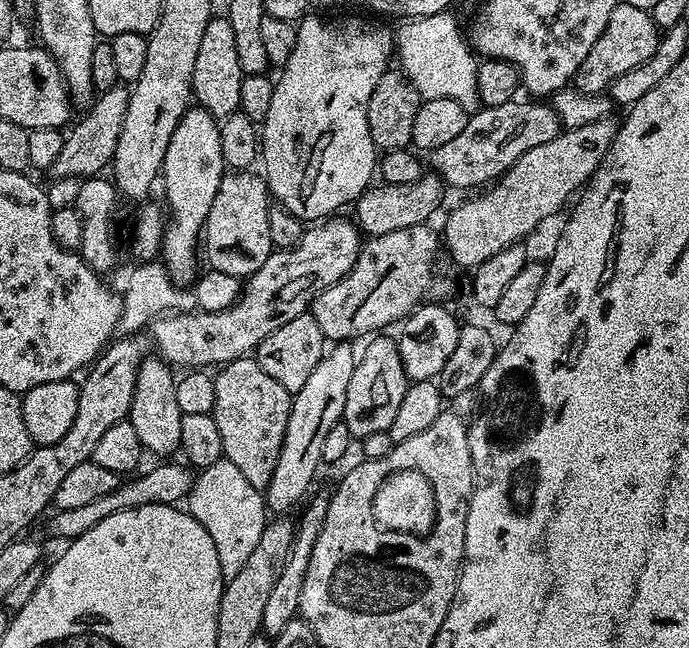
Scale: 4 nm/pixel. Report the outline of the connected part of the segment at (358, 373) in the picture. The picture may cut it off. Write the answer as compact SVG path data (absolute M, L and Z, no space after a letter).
M376 334L367 341L364 352L359 353L354 370L354 378L350 378L350 387L346 390L346 406L342 422L350 430L353 438L363 438L370 434L386 432L394 422L398 406L402 403L402 394L406 394L409 378L402 366L400 345L388 334Z

